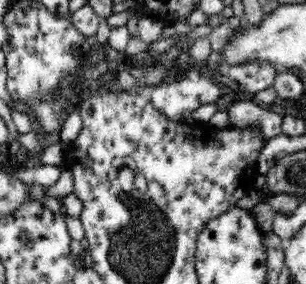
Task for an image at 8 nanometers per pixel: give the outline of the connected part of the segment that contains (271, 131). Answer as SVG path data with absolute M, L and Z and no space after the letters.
M237 100L227 111L230 115L230 127L259 127L264 142L282 133L282 115L274 113L269 107L260 107L253 100Z

